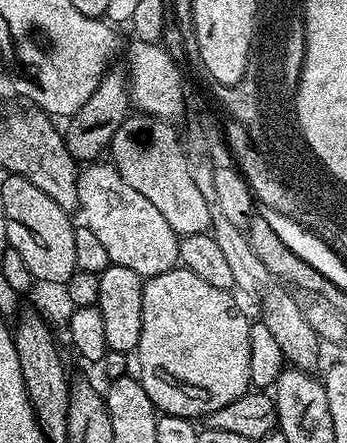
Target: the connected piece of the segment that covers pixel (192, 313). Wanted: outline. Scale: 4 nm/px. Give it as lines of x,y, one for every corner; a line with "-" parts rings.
178,267
171,271
163,271
161,275
148,278
143,284
143,327
139,335
139,343
135,350
135,365
141,368
139,380
147,391
151,403
162,414
171,417
187,417
190,419
208,418
210,413
219,411
219,407
227,407
235,399
239,399
244,393
251,389
251,335
249,334
250,318
236,306
234,294
227,289
211,287
211,283
206,283
204,279
199,279
199,275
187,271
184,267

